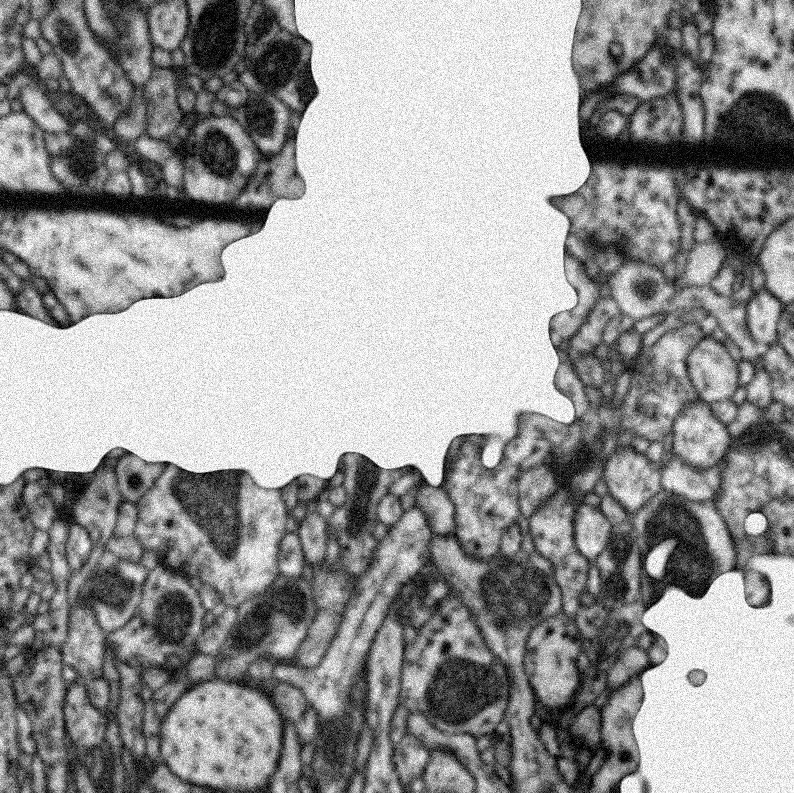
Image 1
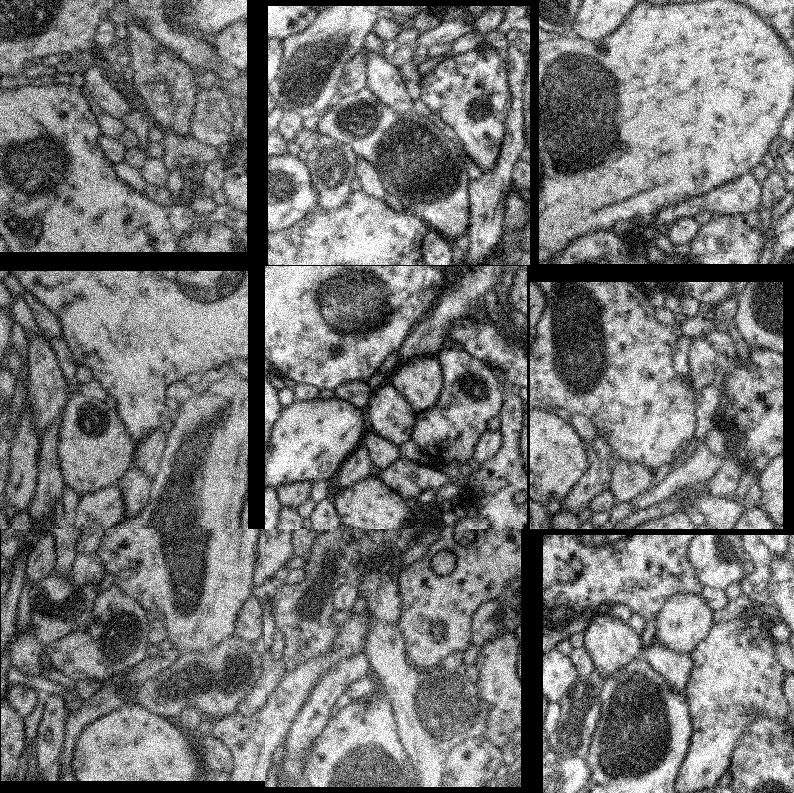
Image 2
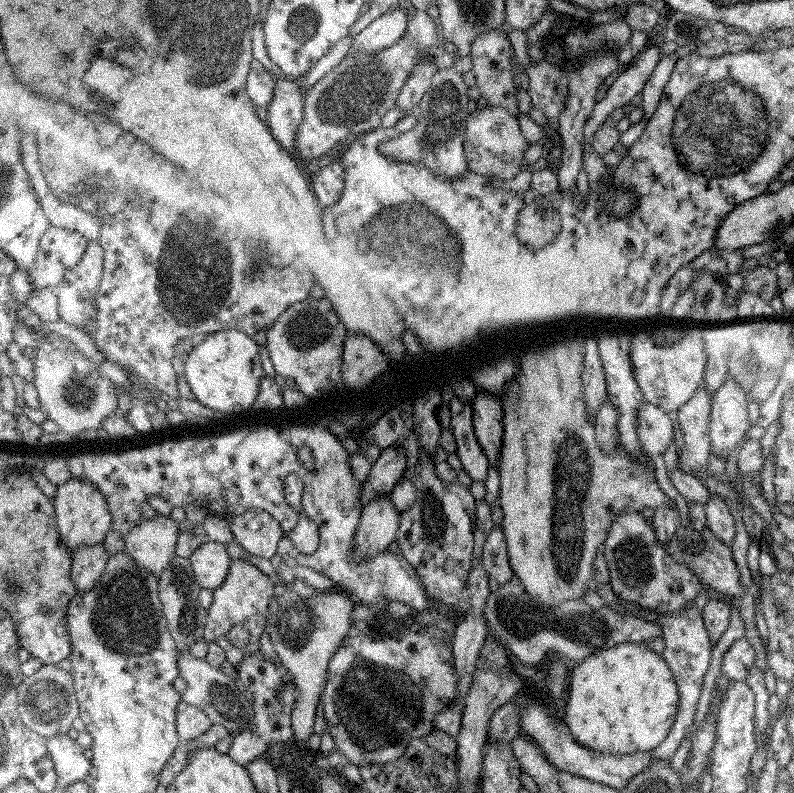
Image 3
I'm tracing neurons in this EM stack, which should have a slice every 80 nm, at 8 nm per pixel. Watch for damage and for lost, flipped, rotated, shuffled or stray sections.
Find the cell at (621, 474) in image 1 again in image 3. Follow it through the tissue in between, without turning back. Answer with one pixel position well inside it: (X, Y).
(153, 545)

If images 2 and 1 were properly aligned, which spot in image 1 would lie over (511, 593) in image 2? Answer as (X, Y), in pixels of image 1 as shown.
(549, 465)

